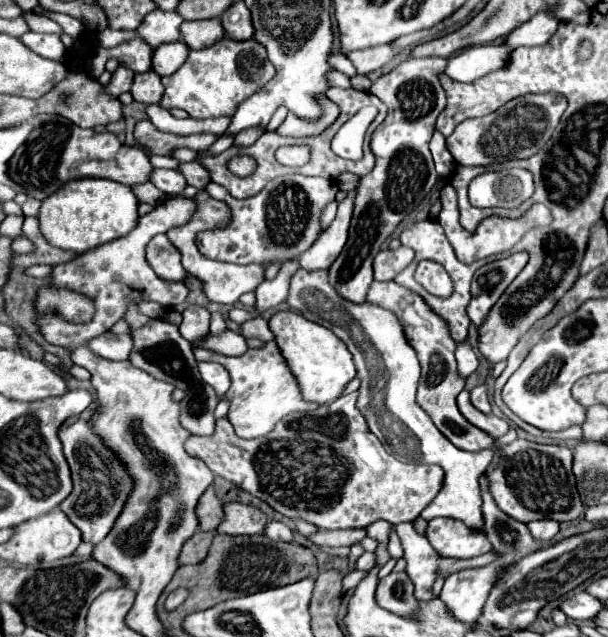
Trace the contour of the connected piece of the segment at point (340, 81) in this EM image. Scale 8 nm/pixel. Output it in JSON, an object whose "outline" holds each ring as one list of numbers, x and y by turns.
{"outline":[[331,70,326,77,330,87,340,87,344,89,352,87,350,78,339,71]]}

